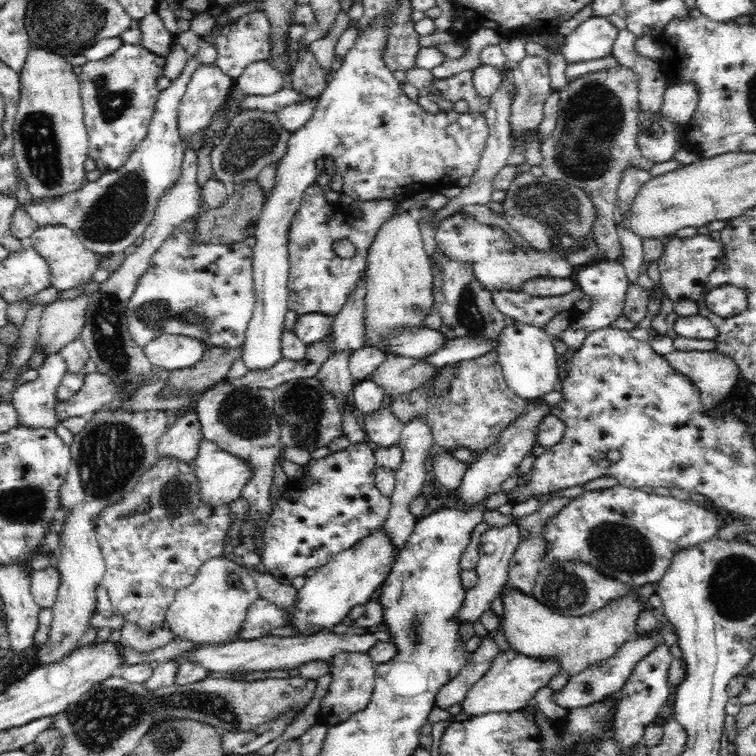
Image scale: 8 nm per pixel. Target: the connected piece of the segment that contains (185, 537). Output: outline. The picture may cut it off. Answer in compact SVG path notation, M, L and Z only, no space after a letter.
M160 457L130 492L113 505L103 508L93 520L95 537L105 561L105 576L101 584L113 609L116 608L126 621L140 626L147 634L154 634L154 630L163 627L166 612L178 590L190 586L204 562L226 555L224 546L230 526L234 524L234 513L227 504L212 507L202 499L200 483L194 472L194 461Z

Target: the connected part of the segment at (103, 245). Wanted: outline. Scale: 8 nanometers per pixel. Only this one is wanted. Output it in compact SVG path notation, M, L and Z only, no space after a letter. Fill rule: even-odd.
M199 54L190 57L181 74L160 92L148 135L118 171L102 173L96 181L88 181L80 190L58 198L34 198L22 206L32 220L39 226L64 226L72 230L82 244L95 253L116 254L133 249L153 220L159 198L182 172L186 147L178 131L179 105L190 76L200 64Z

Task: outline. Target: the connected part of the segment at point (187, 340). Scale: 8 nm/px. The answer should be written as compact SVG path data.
M164 333L148 342L142 350L153 366L171 372L194 366L207 350L204 341L190 335Z

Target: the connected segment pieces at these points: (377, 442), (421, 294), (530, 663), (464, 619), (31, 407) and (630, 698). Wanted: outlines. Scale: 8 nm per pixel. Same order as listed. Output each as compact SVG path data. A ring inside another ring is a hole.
M380 408L376 412L364 414L360 418L366 440L374 447L388 448L399 442L403 422L390 408Z
M400 210L382 224L366 256L365 346L384 350L384 335L392 328L418 328L434 310L433 270L423 247L420 220Z
M508 650L498 653L490 668L467 690L467 696L460 702L462 712L471 715L471 717L482 716L488 712L516 712L522 708L528 707L528 702L535 697L536 692L543 686L548 686L553 676L560 672L559 662L557 660L548 660L547 658L530 658L514 650Z
M508 524L502 528L489 528L480 537L479 543L479 562L475 568L478 573L478 581L476 586L471 590L467 590L465 602L463 603L461 612L459 613L459 624L473 623L482 617L482 614L491 608L492 602L500 597L504 584L508 578L508 567L510 559L516 552L520 544L520 527L518 524Z
M59 353L47 356L44 364L38 369L38 377L35 380L19 385L13 392L13 405L18 415L20 426L28 428L49 428L54 430L60 419L56 415L56 389L62 377L68 373L64 359Z
M661 643L650 654L642 657L631 670L626 684L620 689L621 702L618 705L616 716L613 718L613 739L621 746L622 754L630 754L634 744L642 741L644 730L650 722L654 722L660 708L664 707L668 698L673 694L667 672L672 664L670 648Z

